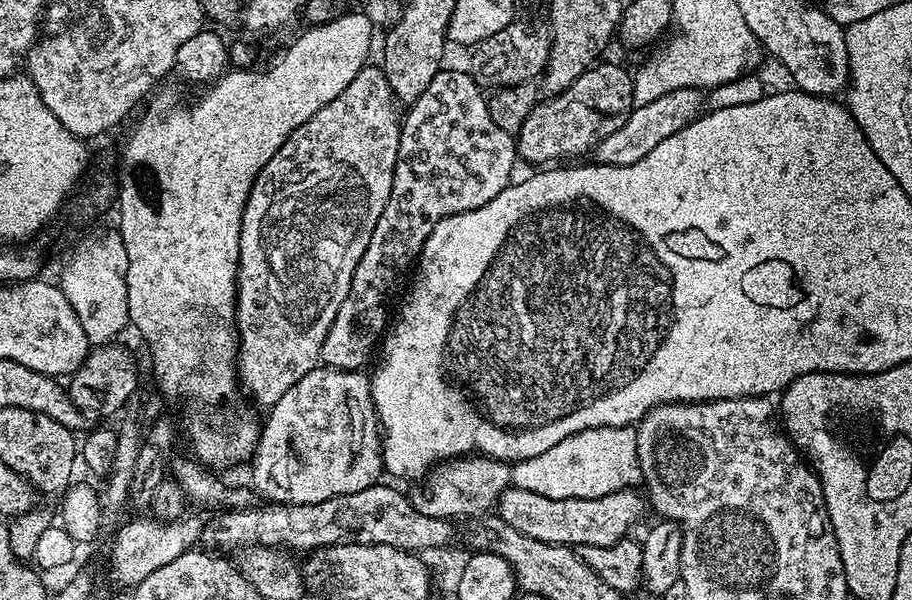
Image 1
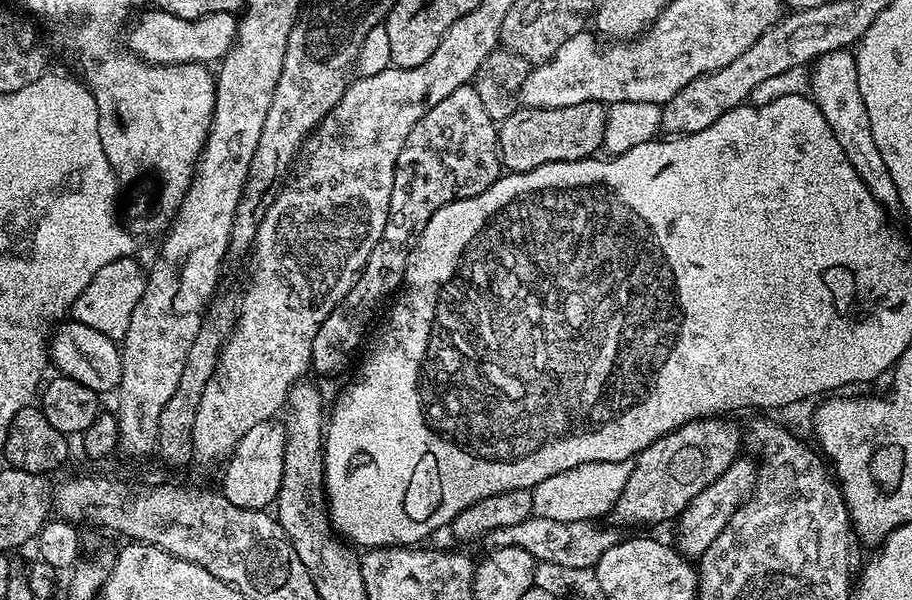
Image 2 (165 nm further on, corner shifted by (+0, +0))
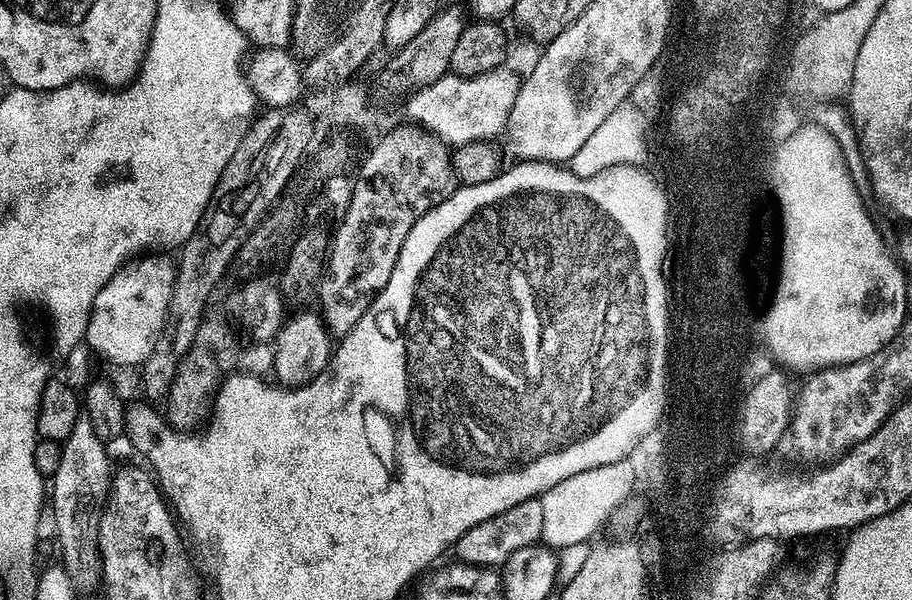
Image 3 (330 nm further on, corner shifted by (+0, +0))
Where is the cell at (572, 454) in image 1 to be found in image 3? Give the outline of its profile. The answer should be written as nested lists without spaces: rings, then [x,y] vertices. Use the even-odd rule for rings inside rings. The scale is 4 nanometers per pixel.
[[[626,459],[598,466],[594,470],[582,470],[582,474],[574,474],[574,478],[558,482],[558,486],[550,486],[550,490],[539,497],[542,502],[541,541],[553,550],[591,541],[592,534],[616,508],[621,509],[627,503],[632,489],[632,478],[636,474]]]

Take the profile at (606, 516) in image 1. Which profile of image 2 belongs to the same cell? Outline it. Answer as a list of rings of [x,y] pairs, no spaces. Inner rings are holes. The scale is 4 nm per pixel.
[[[705,418],[703,420],[691,420],[681,428],[675,428],[667,432],[662,438],[658,438],[650,446],[646,446],[634,457],[630,482],[626,482],[626,490],[618,498],[614,509],[615,523],[620,524],[664,524],[667,520],[675,521],[684,508],[710,482],[714,482],[741,455],[742,428],[735,424],[732,418]]]

